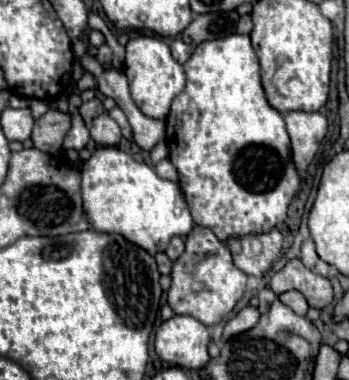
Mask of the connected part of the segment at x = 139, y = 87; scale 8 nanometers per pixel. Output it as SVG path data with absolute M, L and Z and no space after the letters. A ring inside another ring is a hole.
M138 36L126 44L124 72L128 76L130 92L140 112L158 120L164 120L168 116L170 102L174 100L174 96L178 96L184 90L184 84L186 84L186 74L182 64L178 64L172 58L168 44L158 36Z

